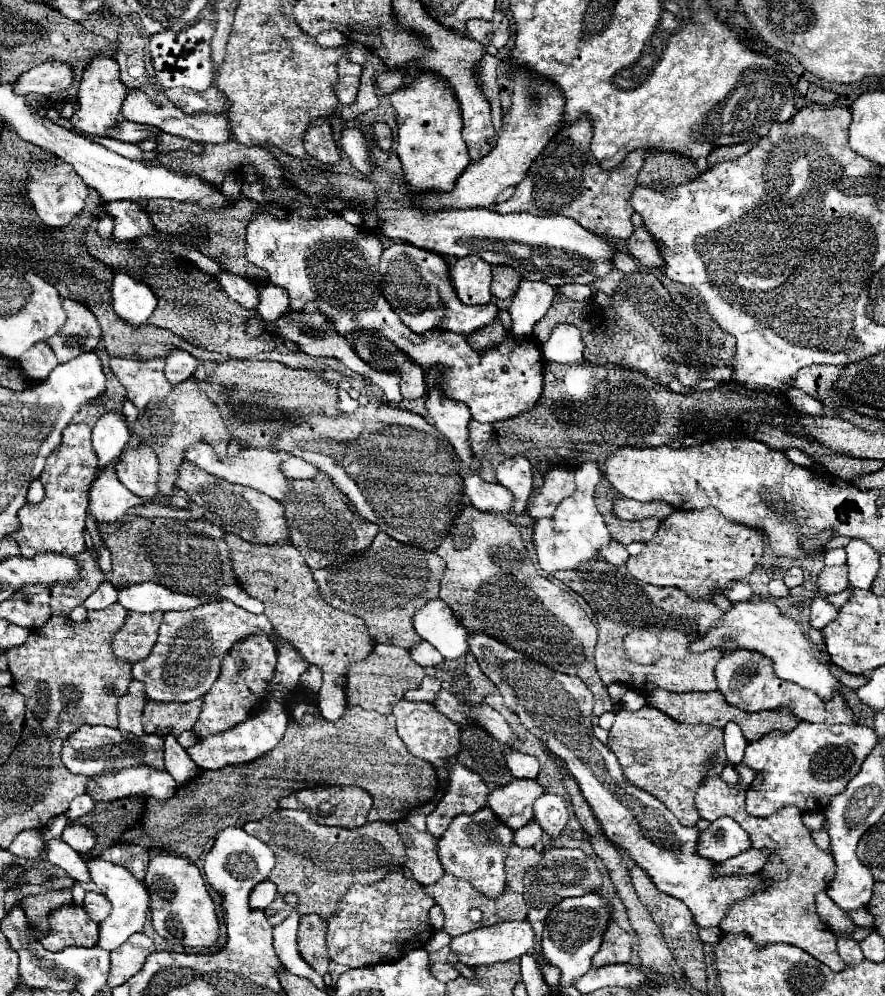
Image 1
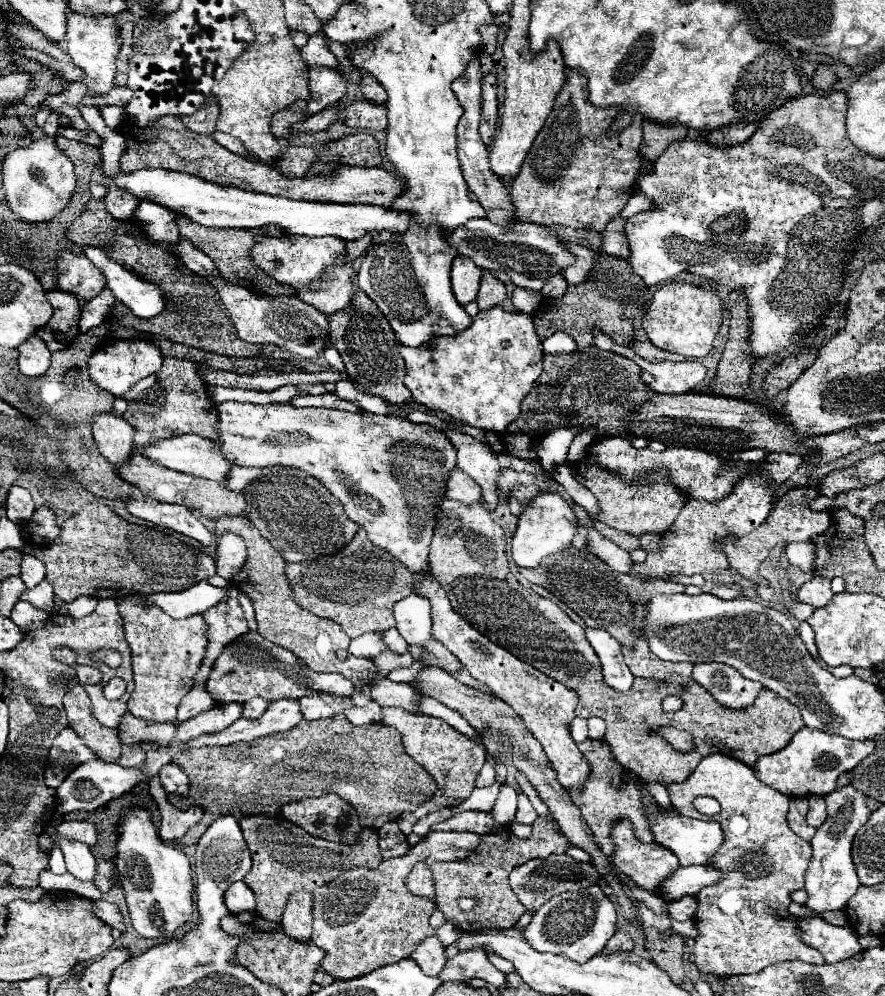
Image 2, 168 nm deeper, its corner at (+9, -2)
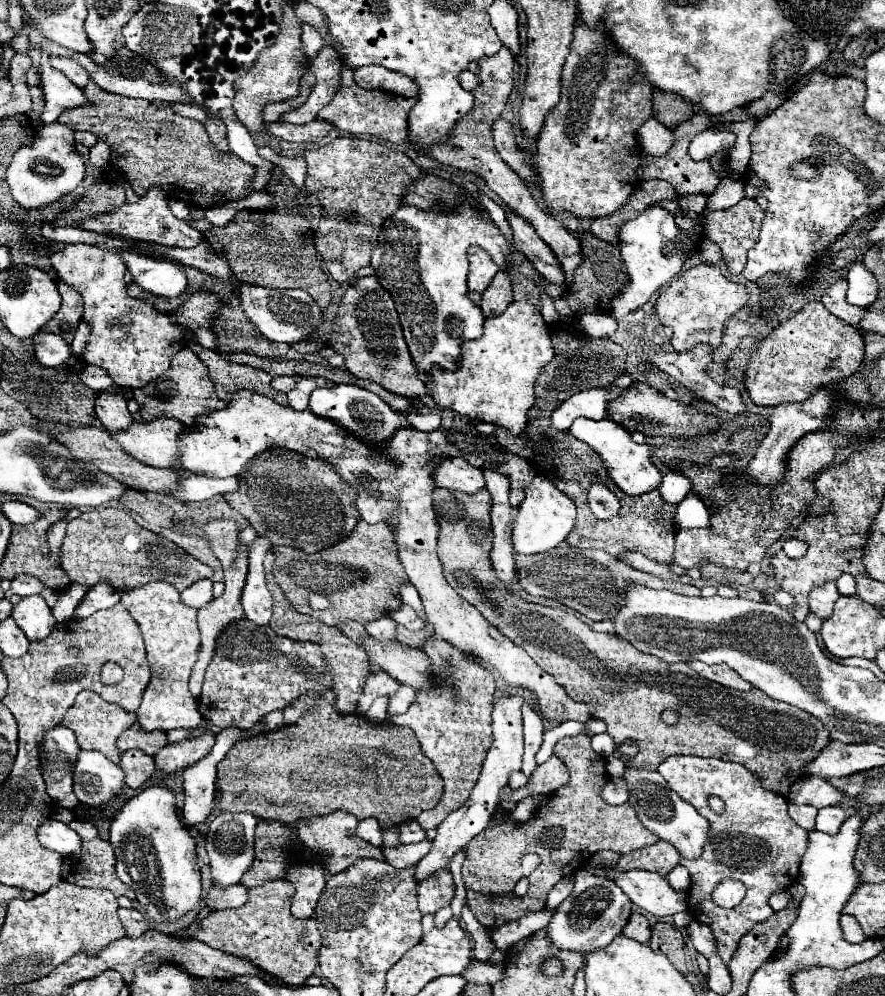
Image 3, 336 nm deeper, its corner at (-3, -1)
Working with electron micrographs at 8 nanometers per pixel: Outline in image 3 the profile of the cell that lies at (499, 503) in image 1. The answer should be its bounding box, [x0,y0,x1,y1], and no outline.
[436,457,486,493]

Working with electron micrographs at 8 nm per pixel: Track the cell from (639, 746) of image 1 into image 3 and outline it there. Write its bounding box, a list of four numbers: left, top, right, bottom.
[462,735,658,929]

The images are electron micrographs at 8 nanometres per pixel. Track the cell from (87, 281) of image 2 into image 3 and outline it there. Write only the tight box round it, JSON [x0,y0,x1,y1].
[52,245,218,389]

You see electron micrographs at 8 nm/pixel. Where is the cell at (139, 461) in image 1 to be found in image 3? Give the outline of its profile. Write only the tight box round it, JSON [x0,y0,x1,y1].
[96,391,134,435]

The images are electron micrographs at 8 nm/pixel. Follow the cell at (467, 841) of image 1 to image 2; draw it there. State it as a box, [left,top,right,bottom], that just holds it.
[312,832,480,980]

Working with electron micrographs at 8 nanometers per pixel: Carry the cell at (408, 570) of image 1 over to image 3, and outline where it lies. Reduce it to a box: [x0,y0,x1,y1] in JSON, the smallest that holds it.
[274,521,408,625]

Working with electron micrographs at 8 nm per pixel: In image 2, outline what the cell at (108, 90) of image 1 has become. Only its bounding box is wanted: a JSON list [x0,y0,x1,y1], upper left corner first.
[66,12,120,92]

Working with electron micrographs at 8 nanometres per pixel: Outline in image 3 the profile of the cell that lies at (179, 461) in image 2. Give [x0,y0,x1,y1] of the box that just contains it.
[114,419,184,467]

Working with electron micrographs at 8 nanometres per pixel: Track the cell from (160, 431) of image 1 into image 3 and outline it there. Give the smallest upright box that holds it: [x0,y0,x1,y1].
[132,347,226,427]

